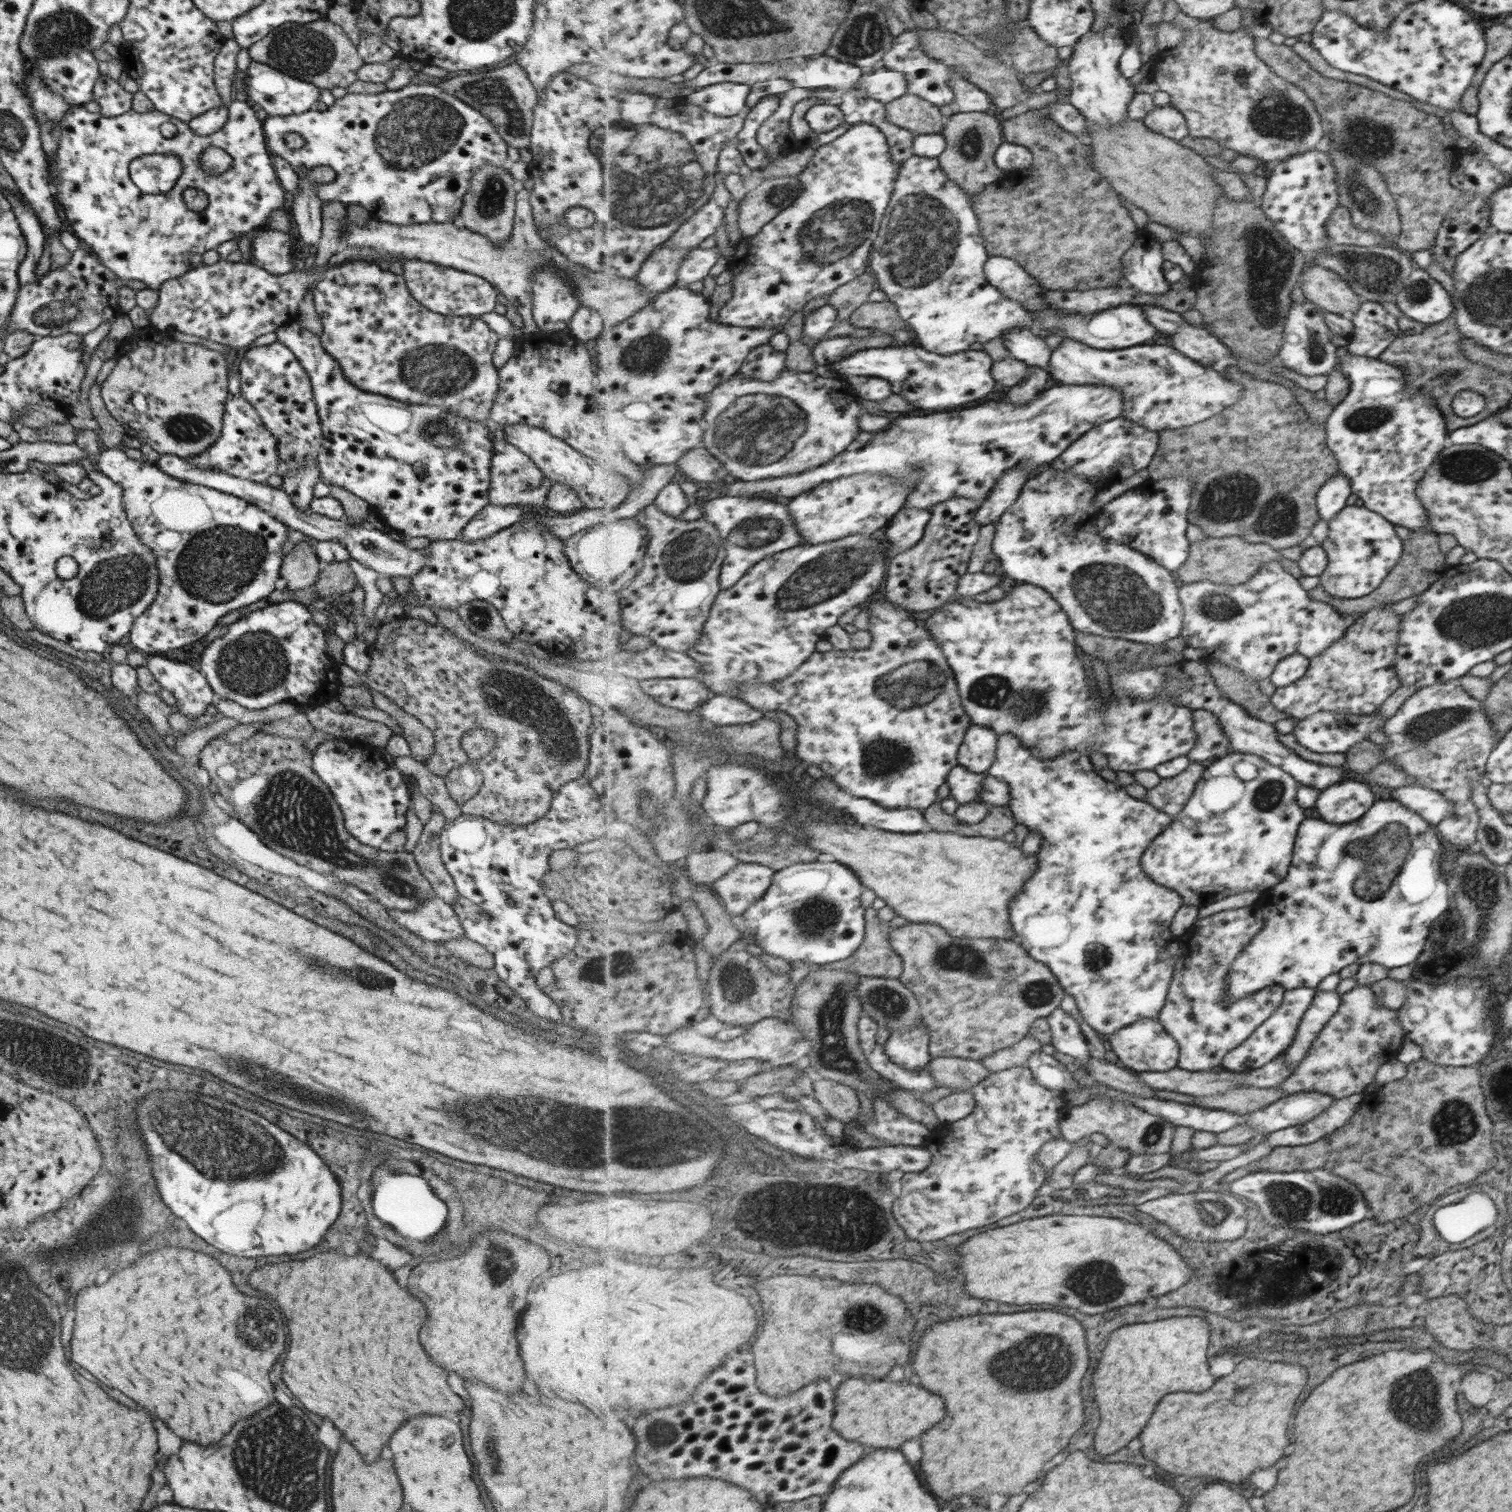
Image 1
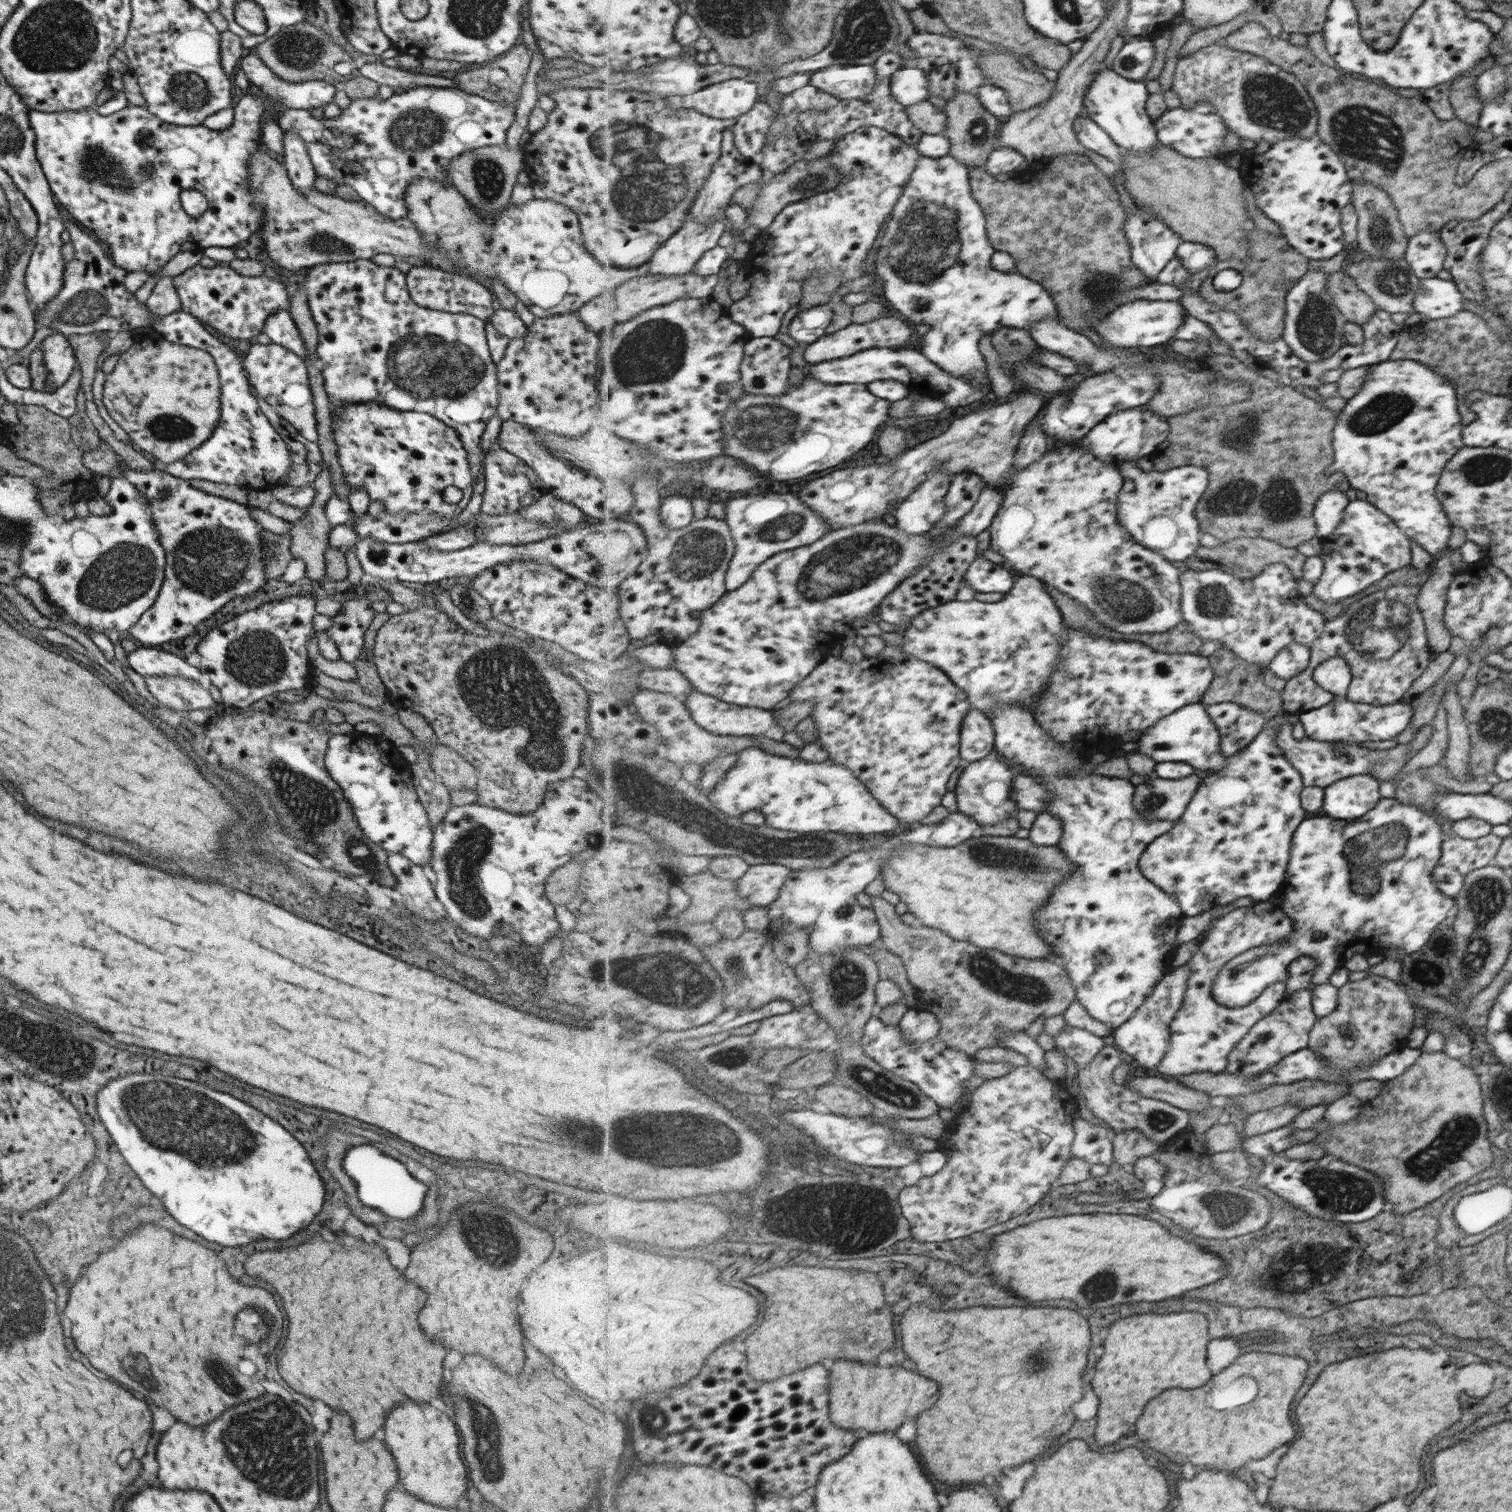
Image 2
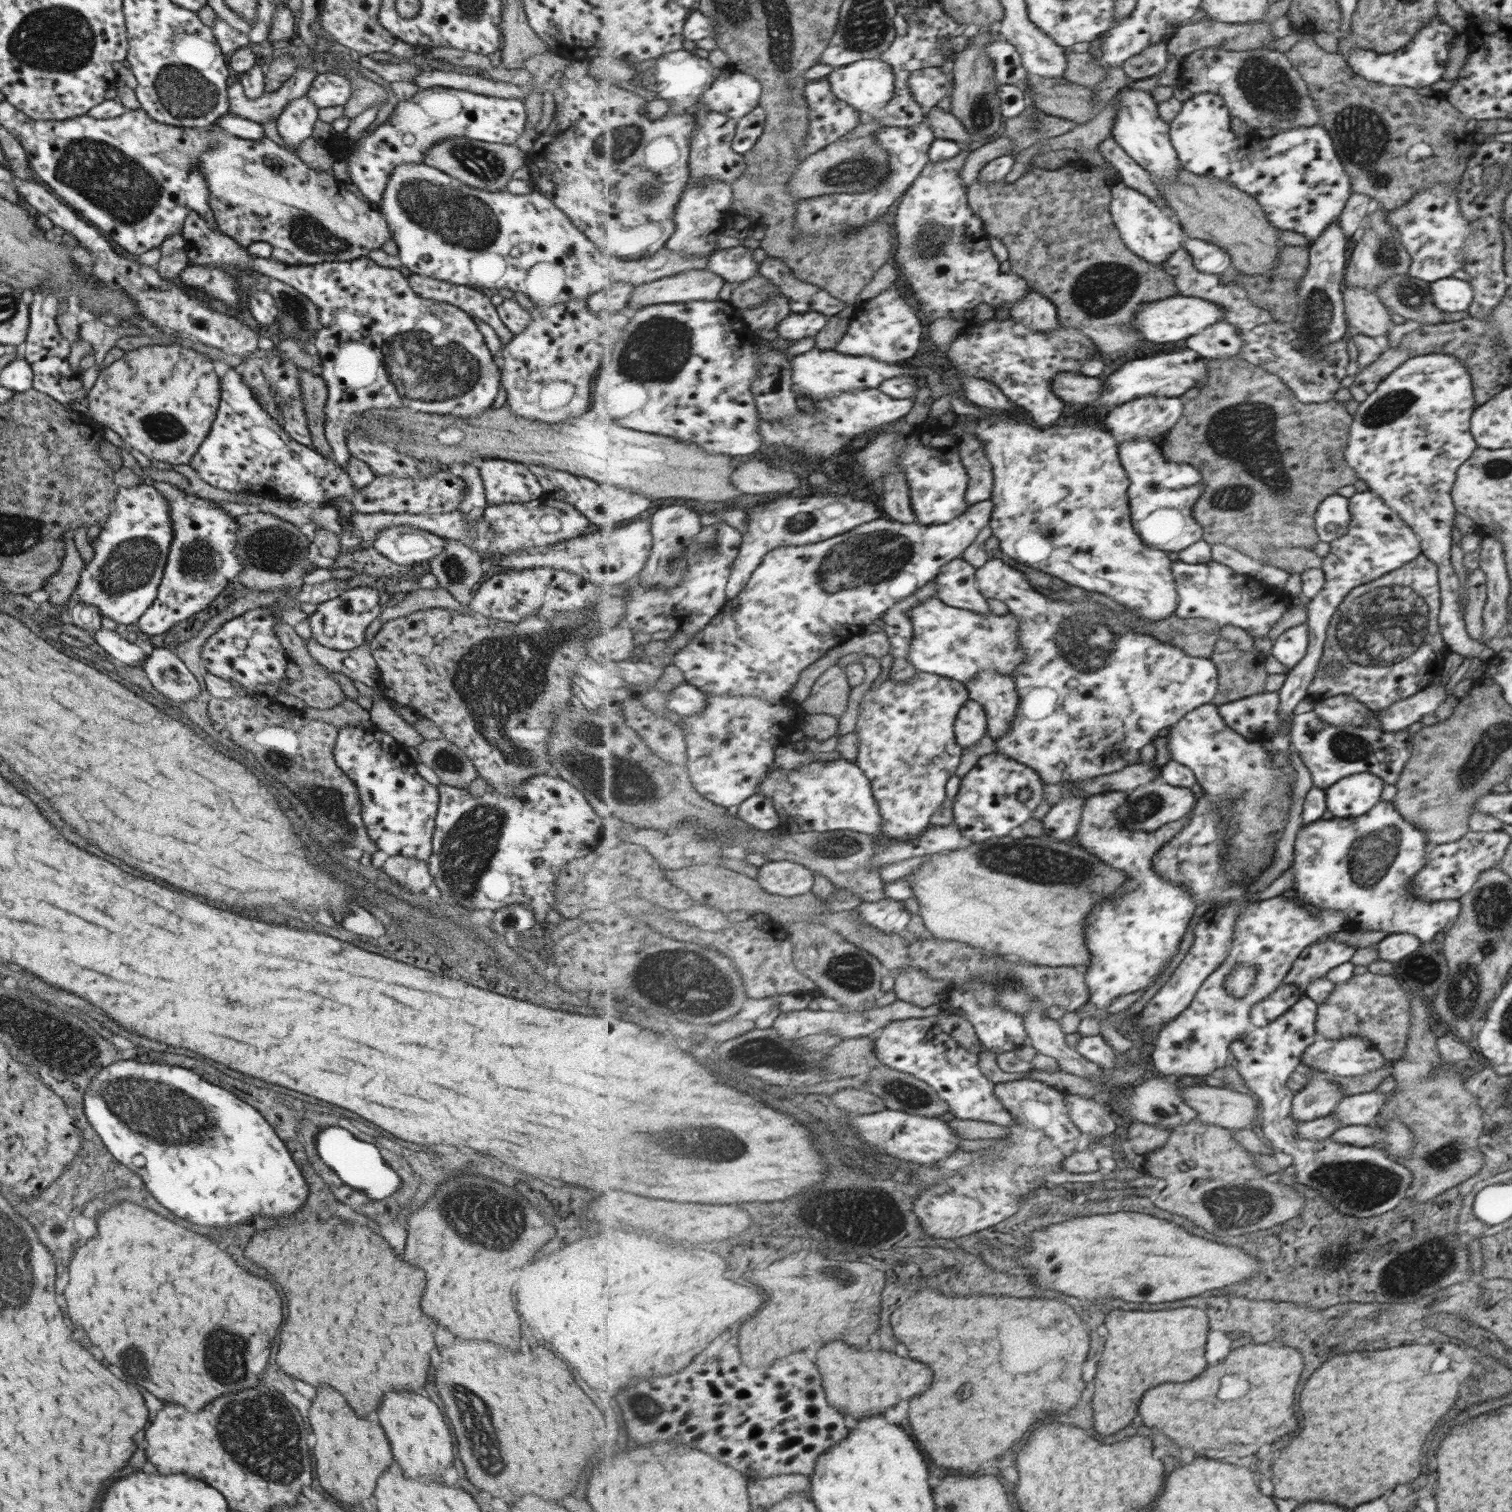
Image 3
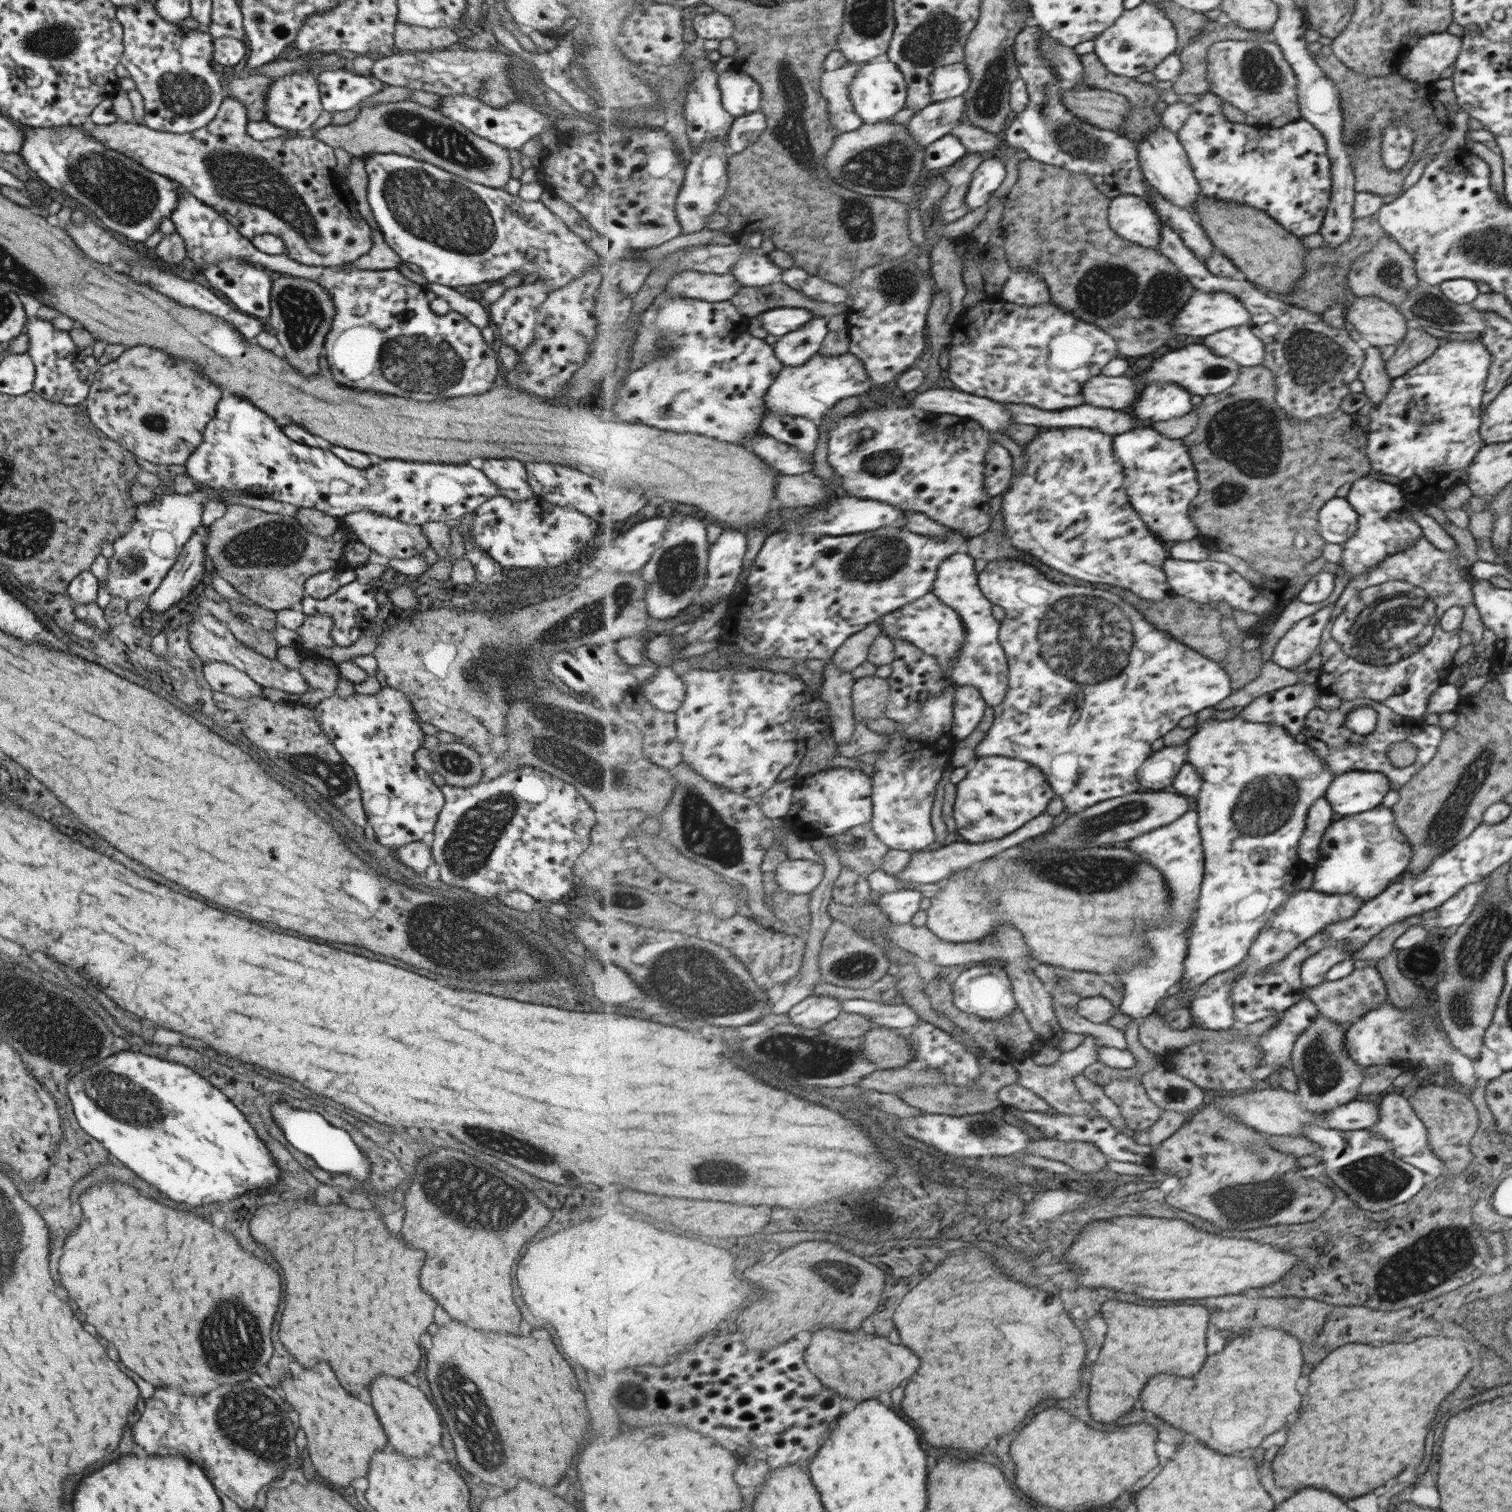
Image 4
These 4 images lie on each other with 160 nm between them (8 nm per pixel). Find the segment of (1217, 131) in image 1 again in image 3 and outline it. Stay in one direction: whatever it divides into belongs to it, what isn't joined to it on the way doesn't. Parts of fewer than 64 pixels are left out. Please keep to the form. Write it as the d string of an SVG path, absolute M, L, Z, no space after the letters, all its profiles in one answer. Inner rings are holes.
M1222 47L1196 50L1181 60L1180 76L1188 80L1186 88L1193 95L1221 95L1230 114L1244 120L1254 130L1272 128L1274 134L1299 126L1313 126L1317 122L1317 114L1303 80L1279 51L1269 48L1225 50Z

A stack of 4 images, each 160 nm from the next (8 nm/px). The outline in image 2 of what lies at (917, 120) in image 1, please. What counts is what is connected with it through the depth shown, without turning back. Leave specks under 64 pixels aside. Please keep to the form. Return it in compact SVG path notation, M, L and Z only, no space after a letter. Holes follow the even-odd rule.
M927 99L909 105L906 111L915 128L922 130L925 135L944 134L948 123L948 114L946 111L939 110L935 104L931 104Z

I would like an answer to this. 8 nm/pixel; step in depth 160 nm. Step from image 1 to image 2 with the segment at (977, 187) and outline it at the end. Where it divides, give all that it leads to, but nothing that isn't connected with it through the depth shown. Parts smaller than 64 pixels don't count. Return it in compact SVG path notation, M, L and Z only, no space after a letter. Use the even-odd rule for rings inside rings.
M960 90L946 104L948 123L944 134L951 141L950 155L969 168L985 168L990 154L996 149L1001 131L999 118L983 106L975 90Z

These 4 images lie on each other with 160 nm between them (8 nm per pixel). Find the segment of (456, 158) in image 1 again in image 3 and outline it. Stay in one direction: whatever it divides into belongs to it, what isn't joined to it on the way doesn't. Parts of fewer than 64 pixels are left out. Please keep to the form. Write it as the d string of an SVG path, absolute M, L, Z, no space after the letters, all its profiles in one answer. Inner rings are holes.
M442 86L417 91L407 100L398 100L392 114L373 128L371 132L362 131L354 142L335 135L321 145L343 161L350 182L357 187L374 207L381 202L382 192L392 170L404 162L421 163L424 152L438 140L450 136L464 136L481 142L513 145L525 126L525 108L519 99L495 98L473 94L466 90L455 90Z

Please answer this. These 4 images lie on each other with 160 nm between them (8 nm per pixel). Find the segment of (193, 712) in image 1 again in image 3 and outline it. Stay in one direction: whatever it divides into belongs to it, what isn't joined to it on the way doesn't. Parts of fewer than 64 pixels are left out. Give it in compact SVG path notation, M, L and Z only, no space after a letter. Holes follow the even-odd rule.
M104 628L96 630L91 637L111 656L113 661L121 662L126 666L140 666L141 662L142 666L146 659L148 646L144 642L129 643L124 636Z

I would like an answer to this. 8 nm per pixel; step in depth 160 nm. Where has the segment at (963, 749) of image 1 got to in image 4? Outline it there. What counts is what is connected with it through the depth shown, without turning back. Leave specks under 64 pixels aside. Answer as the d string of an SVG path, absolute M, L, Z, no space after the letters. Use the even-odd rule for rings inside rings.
M960 686L955 692L955 737L963 741L975 733L986 714L986 700L974 686Z

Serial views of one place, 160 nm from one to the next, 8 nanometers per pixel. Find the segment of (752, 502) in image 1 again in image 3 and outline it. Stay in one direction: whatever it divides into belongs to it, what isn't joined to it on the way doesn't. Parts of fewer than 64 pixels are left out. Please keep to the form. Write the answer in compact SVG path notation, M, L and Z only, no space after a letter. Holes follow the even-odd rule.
M849 495L813 496L813 498L781 497L781 500L761 504L753 510L746 510L748 514L747 530L743 534L741 549L734 562L734 569L726 588L729 600L739 596L758 566L772 550L777 550L782 546L805 546L823 542L837 537L838 534L849 532L866 522L887 517L883 508L879 512L875 505L875 502L871 502L870 498L866 496L863 496L861 500Z

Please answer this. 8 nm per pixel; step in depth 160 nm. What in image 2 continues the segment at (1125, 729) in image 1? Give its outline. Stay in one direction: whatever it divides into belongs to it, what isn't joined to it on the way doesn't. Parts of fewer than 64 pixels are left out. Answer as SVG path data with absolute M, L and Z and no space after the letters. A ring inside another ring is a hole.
M1022 575L999 602L953 601L924 610L905 630L903 646L907 653L932 662L950 675L951 680L967 692L971 710L983 711L989 716L995 707L1027 705L1038 710L1039 700L1048 688L1056 668L1062 662L1066 639L1066 621L1056 600L1047 592L1044 583L1033 576ZM1202 702L1185 706L1174 714L1163 717L1163 720L1151 726L1149 730L1145 730L1143 736L1139 738L1139 747L1133 752L1146 754L1158 764L1167 762L1191 764L1198 773L1207 775L1223 770L1229 762L1229 757L1220 752L1221 736L1223 735L1213 723L1213 718L1207 713L1207 706Z

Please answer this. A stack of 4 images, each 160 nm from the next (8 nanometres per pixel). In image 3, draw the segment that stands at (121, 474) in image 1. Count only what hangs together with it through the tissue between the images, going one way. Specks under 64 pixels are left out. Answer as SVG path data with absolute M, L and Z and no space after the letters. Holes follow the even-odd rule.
M152 482L167 501L172 539L157 587L155 600L138 618L142 642L150 636L164 634L177 622L190 620L193 614L205 610L227 584L235 582L242 562L234 553L238 524L227 511L205 502L187 490L178 490L167 482Z

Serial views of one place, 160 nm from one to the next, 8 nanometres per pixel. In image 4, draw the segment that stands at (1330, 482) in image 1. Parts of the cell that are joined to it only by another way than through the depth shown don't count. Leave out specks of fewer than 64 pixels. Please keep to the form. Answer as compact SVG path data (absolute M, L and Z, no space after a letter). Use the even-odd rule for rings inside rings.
M1331 498L1319 510L1319 530L1325 542L1345 542L1357 529L1358 513L1346 498Z

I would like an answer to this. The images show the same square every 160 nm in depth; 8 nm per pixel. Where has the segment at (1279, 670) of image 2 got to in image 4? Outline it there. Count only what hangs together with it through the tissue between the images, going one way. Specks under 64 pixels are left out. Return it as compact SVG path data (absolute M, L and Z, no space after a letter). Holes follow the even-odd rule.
M1334 602L1293 624L1274 644L1270 661L1281 668L1292 669L1309 660L1318 650L1321 631L1331 620L1333 607Z

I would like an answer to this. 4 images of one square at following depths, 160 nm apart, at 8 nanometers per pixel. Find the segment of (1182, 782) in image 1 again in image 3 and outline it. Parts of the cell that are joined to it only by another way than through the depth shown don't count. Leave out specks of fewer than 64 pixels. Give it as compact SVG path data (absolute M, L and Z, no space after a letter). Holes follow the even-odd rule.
M1159 779L1130 792L1126 803L1116 813L1129 830L1155 831L1170 822L1186 818L1195 805L1195 794L1190 787L1173 786Z

